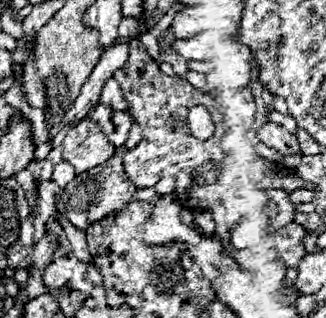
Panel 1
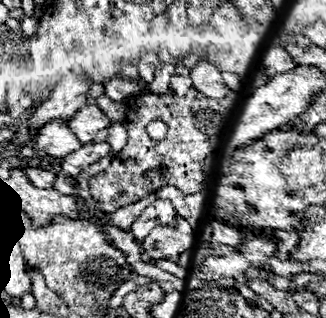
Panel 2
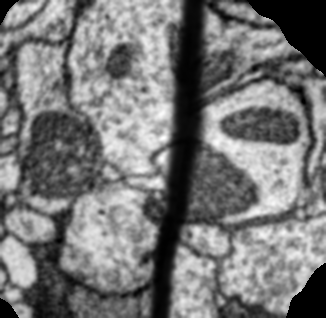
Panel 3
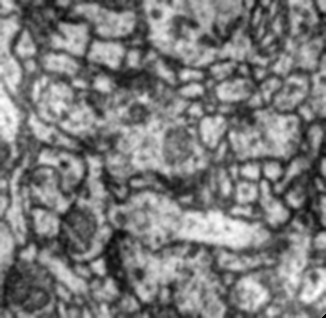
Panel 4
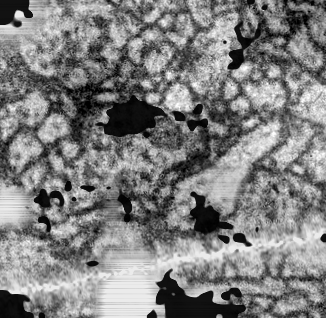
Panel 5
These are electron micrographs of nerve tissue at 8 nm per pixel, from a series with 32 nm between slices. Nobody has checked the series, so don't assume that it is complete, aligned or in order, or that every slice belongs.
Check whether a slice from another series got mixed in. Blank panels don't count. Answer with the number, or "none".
3

